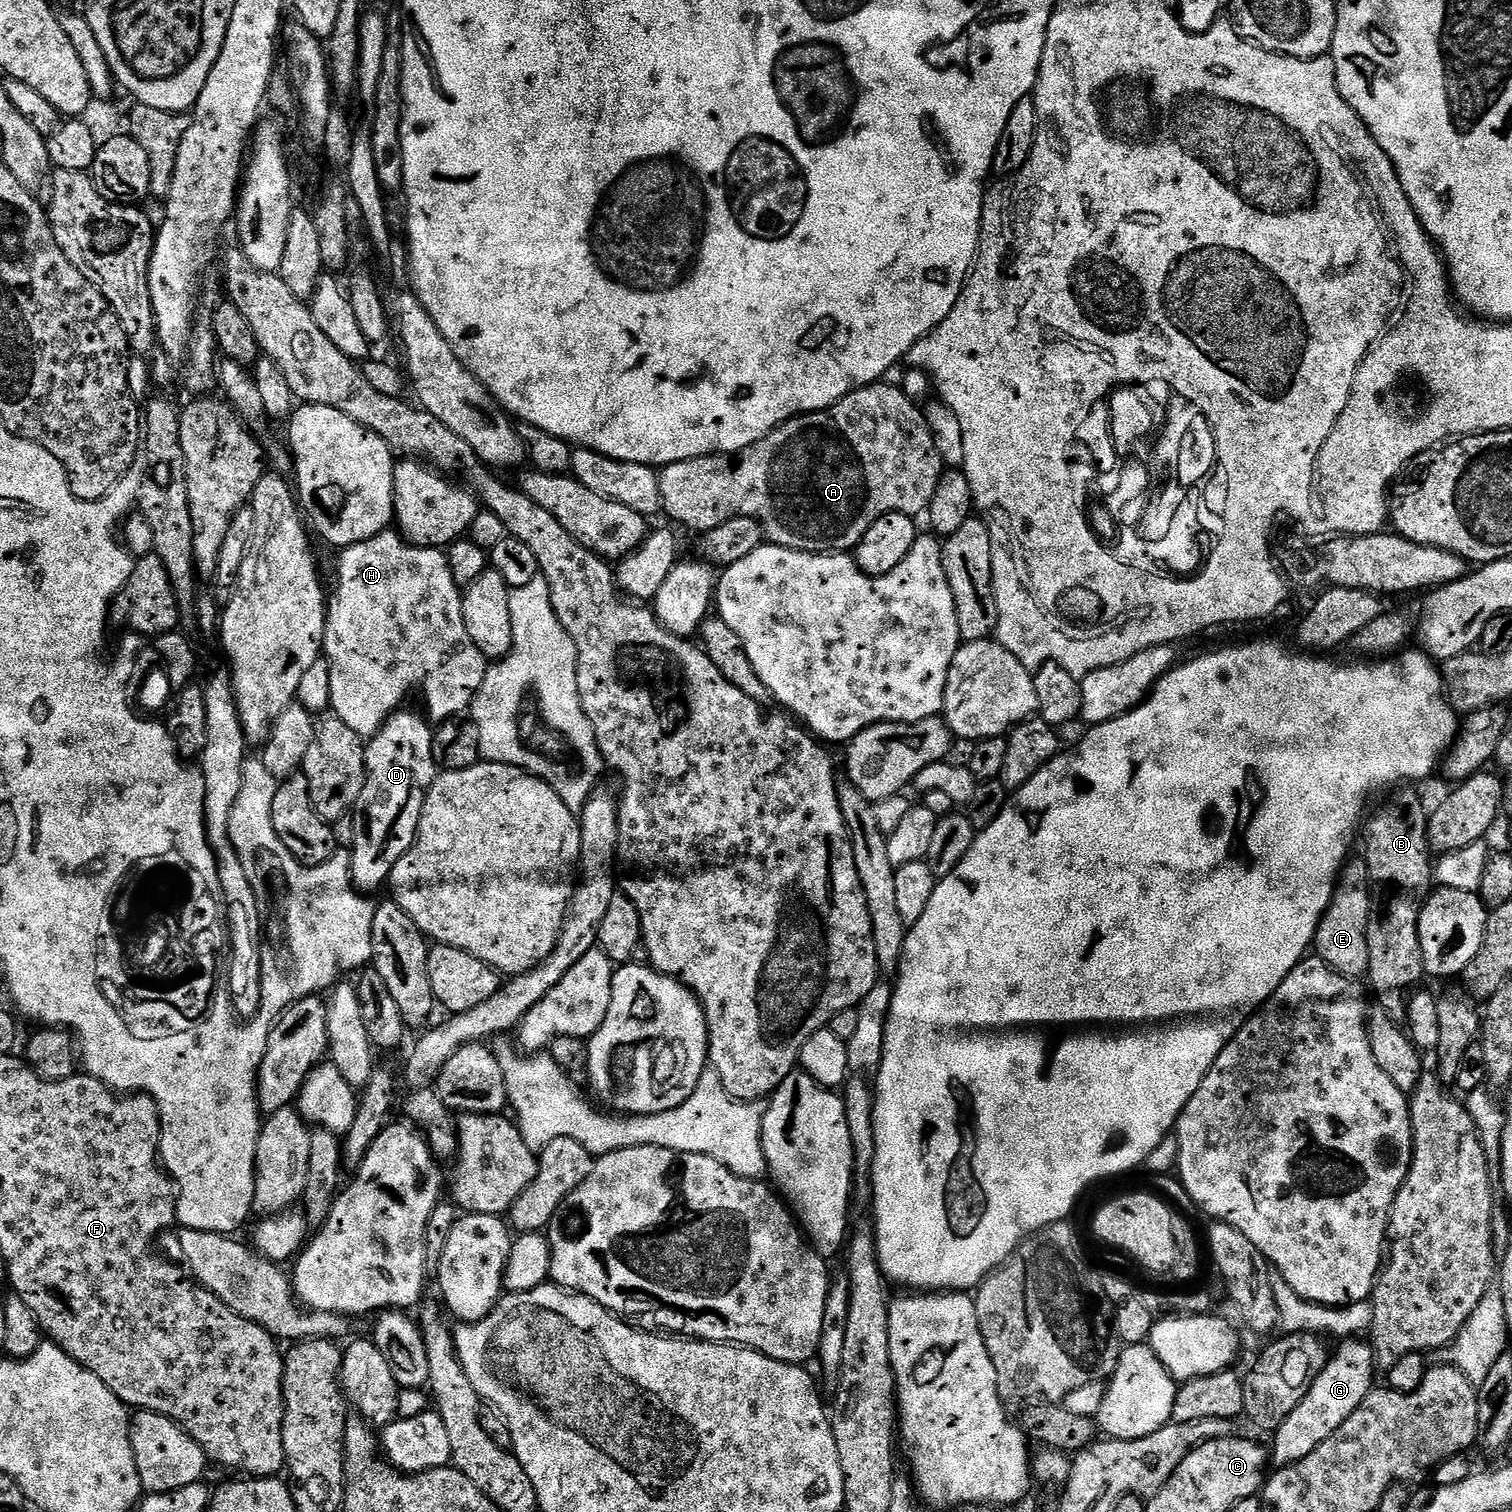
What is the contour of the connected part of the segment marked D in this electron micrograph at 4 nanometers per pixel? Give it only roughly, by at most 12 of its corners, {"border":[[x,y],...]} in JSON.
{"border":[[393,712],[364,750],[352,885],[389,883],[438,775],[434,728]]}

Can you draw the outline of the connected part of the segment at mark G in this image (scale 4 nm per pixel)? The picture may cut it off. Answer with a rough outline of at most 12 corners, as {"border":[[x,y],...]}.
{"border":[[1344,1338],[1271,1437],[1273,1465],[1322,1446],[1372,1391],[1371,1343]]}

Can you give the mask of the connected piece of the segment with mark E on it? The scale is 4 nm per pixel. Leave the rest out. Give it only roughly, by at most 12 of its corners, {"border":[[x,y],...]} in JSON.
{"border":[[1362,858],[1345,863],[1315,955],[1367,977],[1374,892]]}

